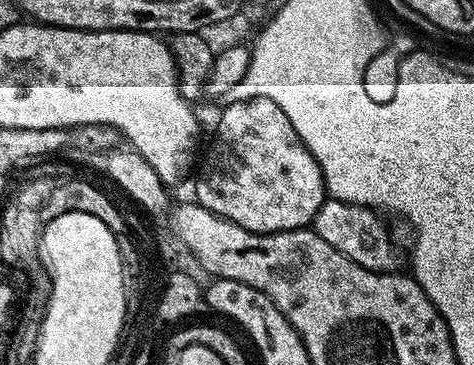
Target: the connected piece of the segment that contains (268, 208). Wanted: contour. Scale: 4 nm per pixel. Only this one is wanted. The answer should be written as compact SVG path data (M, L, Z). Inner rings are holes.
M265 96L234 100L227 106L196 176L195 203L251 232L308 228L326 199L324 175L290 126L290 118Z

